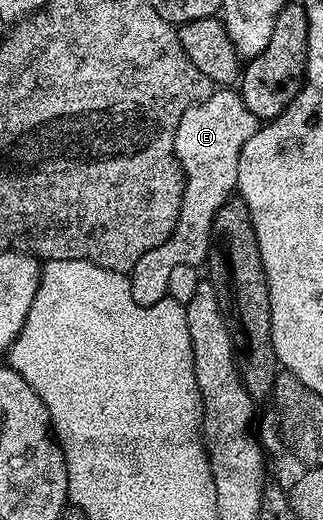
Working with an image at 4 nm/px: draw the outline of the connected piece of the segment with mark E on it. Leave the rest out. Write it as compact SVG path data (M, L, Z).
M232 88L213 89L209 98L186 111L176 129L174 152L184 171L184 195L174 232L158 248L150 248L130 271L130 292L139 306L153 306L169 297L167 284L176 262L198 259L208 241L208 224L218 208L237 193L238 160L246 140L254 136L258 119Z

